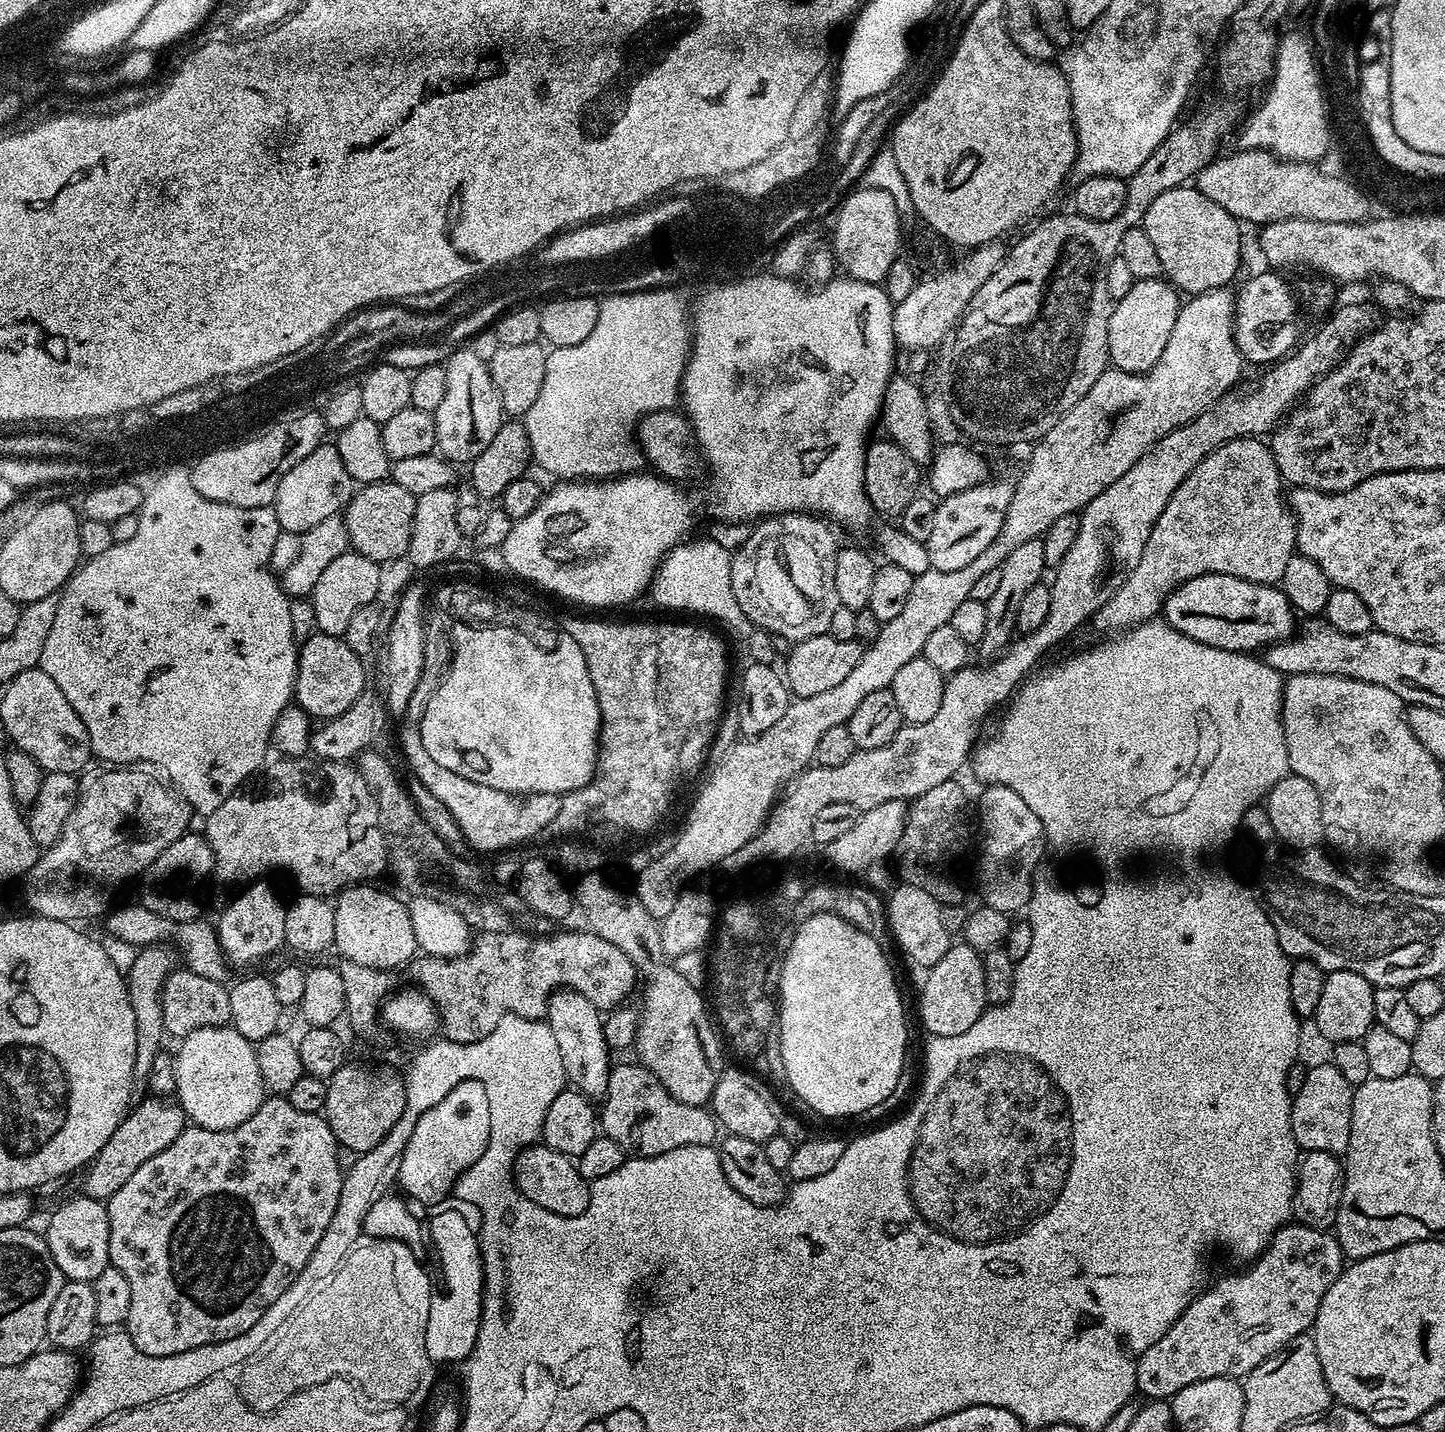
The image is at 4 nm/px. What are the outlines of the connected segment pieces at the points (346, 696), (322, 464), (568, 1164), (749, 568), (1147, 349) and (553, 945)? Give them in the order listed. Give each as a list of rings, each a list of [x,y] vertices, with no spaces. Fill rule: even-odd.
[[[317,631],[315,635],[305,644],[303,641],[298,648],[294,700],[309,717],[340,716],[347,708],[354,706],[354,702],[366,691],[364,684],[366,664],[358,658],[358,654],[354,654],[354,650],[350,650],[350,646],[343,638],[328,636],[321,631]]]
[[[335,443],[320,444],[313,452],[306,454],[302,462],[286,470],[286,474],[278,482],[274,501],[276,521],[285,532],[310,530],[310,526],[318,526],[318,522],[326,522],[326,518],[341,511],[353,484],[342,466],[342,460],[338,458]]]
[[[537,1142],[528,1145],[517,1154],[512,1163],[512,1178],[516,1189],[530,1202],[563,1216],[577,1216],[592,1205],[592,1189],[582,1178],[577,1161],[571,1156],[554,1150],[549,1144]]]
[[[791,512],[786,516],[769,516],[759,521],[753,527],[756,529],[745,538],[744,545],[740,549],[735,549],[732,552],[732,589],[734,590],[734,598],[738,602],[742,614],[746,614],[748,621],[757,629],[789,642],[823,636],[827,633],[828,627],[830,626],[830,618],[833,616],[834,610],[838,610],[841,606],[838,602],[838,590],[834,590],[834,562],[836,561],[838,541],[832,537],[831,532],[823,524],[825,523],[821,519],[815,518],[810,514],[801,514],[799,512]]]
[[[1167,279],[1138,280],[1130,286],[1130,294],[1126,298],[1115,301],[1108,331],[1108,359],[1112,368],[1120,368],[1123,372],[1148,372],[1162,358],[1162,350],[1166,350],[1166,342],[1170,342],[1170,330],[1174,330],[1174,322],[1178,322],[1178,314],[1182,296]]]
[[[481,931],[477,940],[462,956],[420,954],[411,961],[415,987],[432,1000],[442,1025],[443,1035],[456,1044],[478,1042],[502,1017],[509,1014],[527,1020],[544,1020],[548,1014],[548,998],[557,988],[569,988],[586,998],[601,1014],[621,1007],[636,984],[638,969],[626,954],[597,932],[556,932],[553,936],[527,936],[524,932],[488,933]]]

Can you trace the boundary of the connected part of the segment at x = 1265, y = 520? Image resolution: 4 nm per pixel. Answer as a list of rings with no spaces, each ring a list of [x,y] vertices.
[[[1245,438],[1231,440],[1214,449],[1206,459],[1198,462],[1198,466],[1194,466],[1190,475],[1174,490],[1162,514],[1154,522],[1154,530],[1150,530],[1150,538],[1146,542],[1146,550],[1142,550],[1138,566],[1134,566],[1110,602],[1096,612],[1094,624],[1107,634],[1135,628],[1138,624],[1159,617],[1164,599],[1180,584],[1211,572],[1246,578],[1255,584],[1279,585],[1286,562],[1290,562],[1294,554],[1293,517],[1286,511],[1285,505],[1283,508],[1272,497],[1279,494],[1280,488],[1280,471],[1276,468],[1267,443],[1256,438]]]

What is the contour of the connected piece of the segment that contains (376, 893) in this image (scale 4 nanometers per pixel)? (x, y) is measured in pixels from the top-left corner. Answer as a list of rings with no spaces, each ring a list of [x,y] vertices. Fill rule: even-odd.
[[[365,882],[363,884],[353,884],[351,888],[344,889],[343,892],[339,893],[334,900],[334,938],[336,943],[334,945],[335,951],[340,951],[339,954],[345,960],[353,960],[358,962],[362,966],[370,966],[371,968],[379,968],[381,970],[393,970],[398,964],[405,964],[413,959],[413,956],[417,953],[416,939],[414,938],[414,926],[410,926],[410,914],[408,913],[407,903],[402,899],[399,900],[396,896],[391,896],[388,892],[383,892],[380,888],[372,888],[371,883]]]

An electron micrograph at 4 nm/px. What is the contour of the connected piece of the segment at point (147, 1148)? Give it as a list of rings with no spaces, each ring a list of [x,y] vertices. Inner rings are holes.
[[[168,1098],[151,1099],[142,1101],[140,1105],[137,1103],[124,1117],[118,1130],[110,1134],[110,1142],[102,1146],[96,1159],[87,1167],[83,1195],[106,1202],[115,1192],[122,1190],[122,1185],[134,1175],[138,1166],[142,1166],[142,1162],[154,1158],[154,1154],[162,1154],[162,1150],[166,1150],[166,1146],[170,1146],[170,1142],[182,1134],[186,1127],[186,1117],[179,1103]]]

